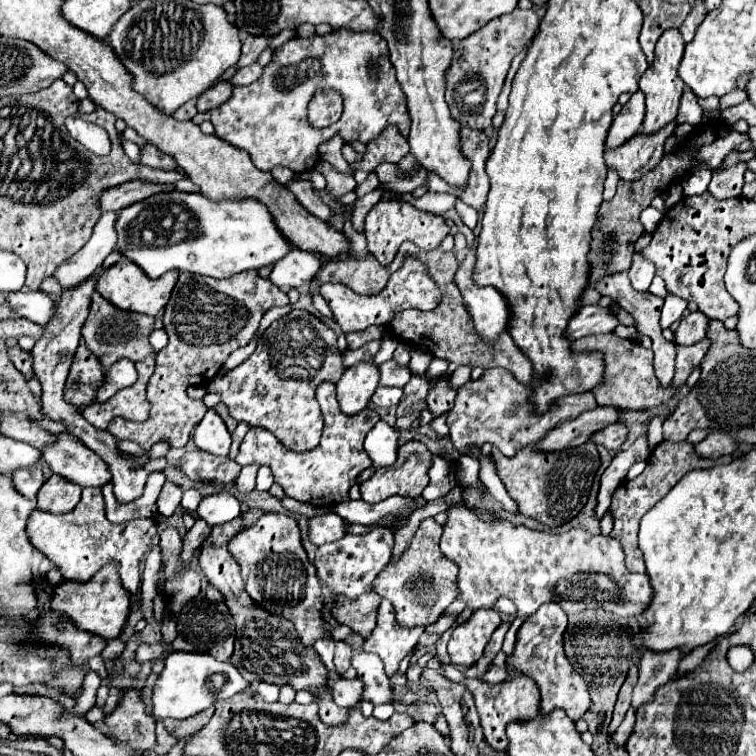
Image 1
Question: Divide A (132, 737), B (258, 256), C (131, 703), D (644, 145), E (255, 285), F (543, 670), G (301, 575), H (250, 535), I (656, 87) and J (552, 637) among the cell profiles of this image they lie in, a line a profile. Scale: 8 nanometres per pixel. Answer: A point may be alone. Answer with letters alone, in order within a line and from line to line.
A C
B
D
E
F J
G H
I

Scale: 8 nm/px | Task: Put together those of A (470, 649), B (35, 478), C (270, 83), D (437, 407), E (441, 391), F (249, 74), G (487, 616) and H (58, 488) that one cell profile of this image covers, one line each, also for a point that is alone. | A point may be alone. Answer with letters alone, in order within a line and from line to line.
A G
B
C
D E
F
H

